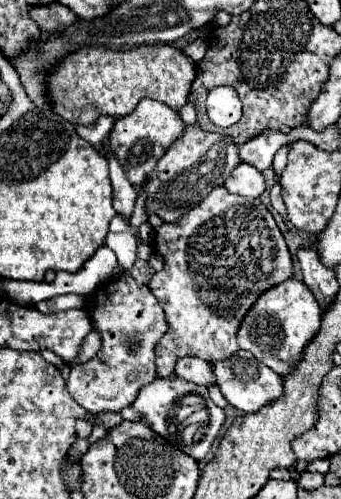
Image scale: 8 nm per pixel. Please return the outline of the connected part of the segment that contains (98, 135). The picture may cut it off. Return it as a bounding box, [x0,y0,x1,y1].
[75,119,115,149]

